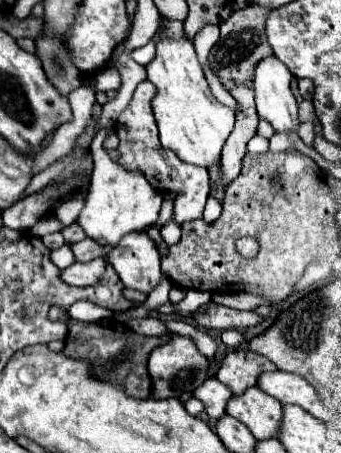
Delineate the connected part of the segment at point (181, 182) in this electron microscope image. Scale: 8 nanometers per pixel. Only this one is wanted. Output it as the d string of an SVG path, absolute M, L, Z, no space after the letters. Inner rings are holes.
M147 79L142 81L128 107L118 117L118 153L120 153L120 165L126 171L142 171L148 183L159 191L171 191L176 193L174 202L174 221L184 223L202 217L204 203L210 191L210 179L208 169L184 163L176 153L169 149L162 149L159 139L158 127L152 115L151 100L156 94L156 88Z

